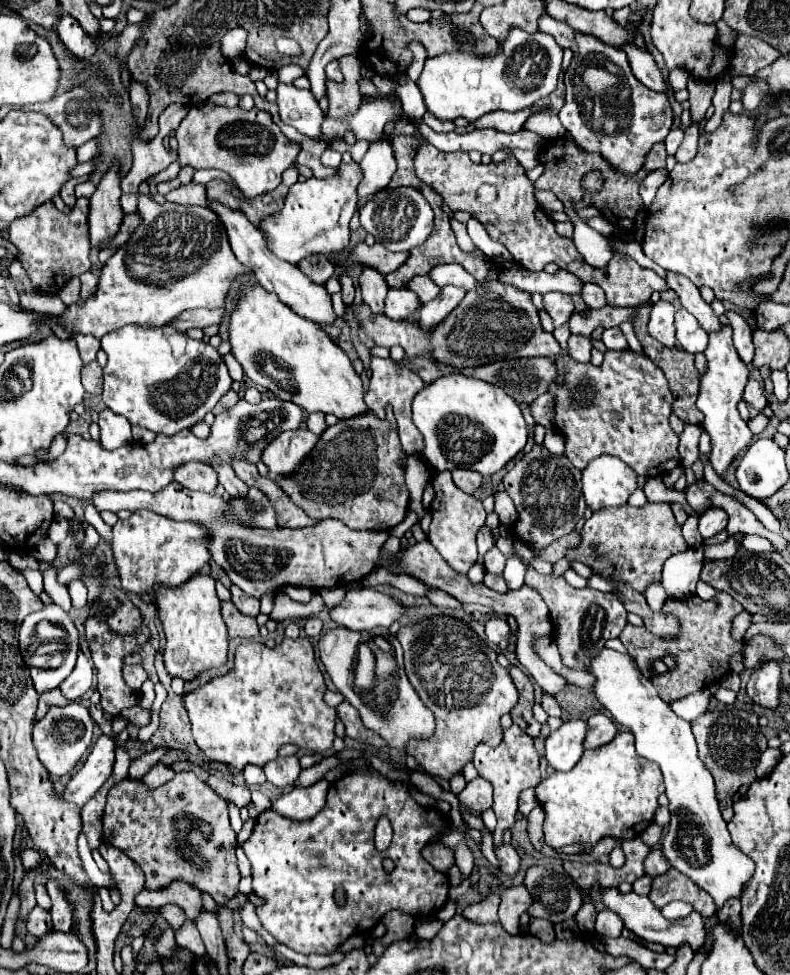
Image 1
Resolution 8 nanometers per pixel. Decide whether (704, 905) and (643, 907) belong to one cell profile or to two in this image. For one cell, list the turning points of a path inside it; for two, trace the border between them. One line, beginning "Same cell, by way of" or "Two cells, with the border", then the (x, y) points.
Two cells, with the border (648, 897), (661, 910)

